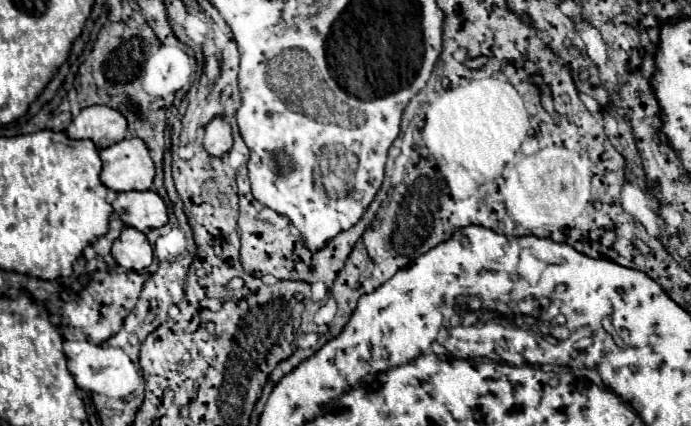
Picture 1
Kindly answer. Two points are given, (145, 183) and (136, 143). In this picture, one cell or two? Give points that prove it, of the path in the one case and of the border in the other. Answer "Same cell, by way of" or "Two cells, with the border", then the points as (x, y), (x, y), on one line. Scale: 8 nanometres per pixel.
Same cell, by way of (137, 163)

